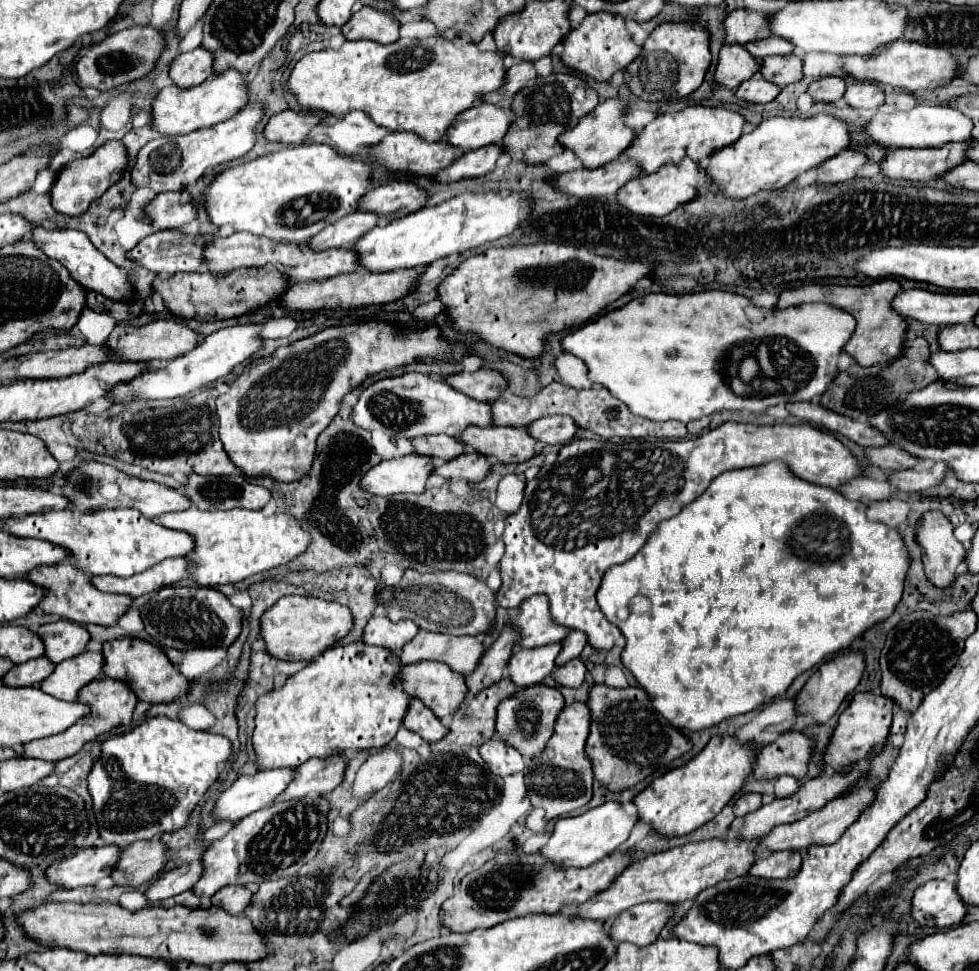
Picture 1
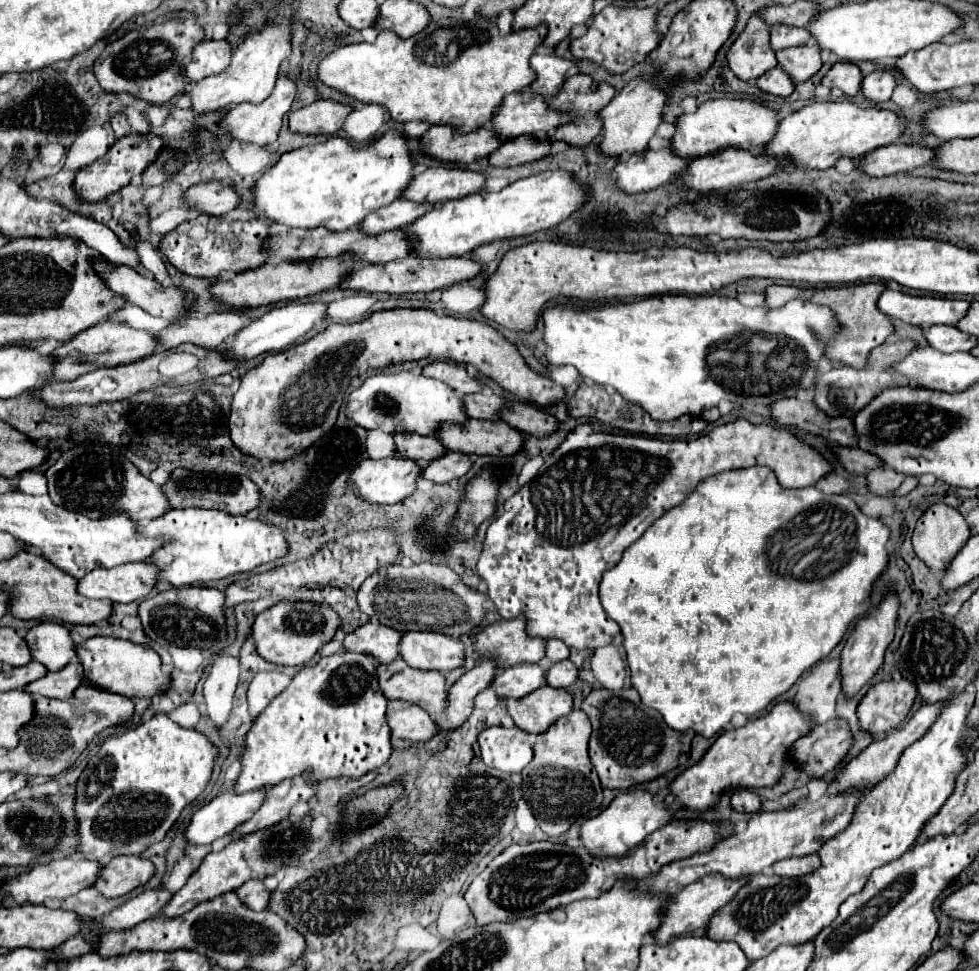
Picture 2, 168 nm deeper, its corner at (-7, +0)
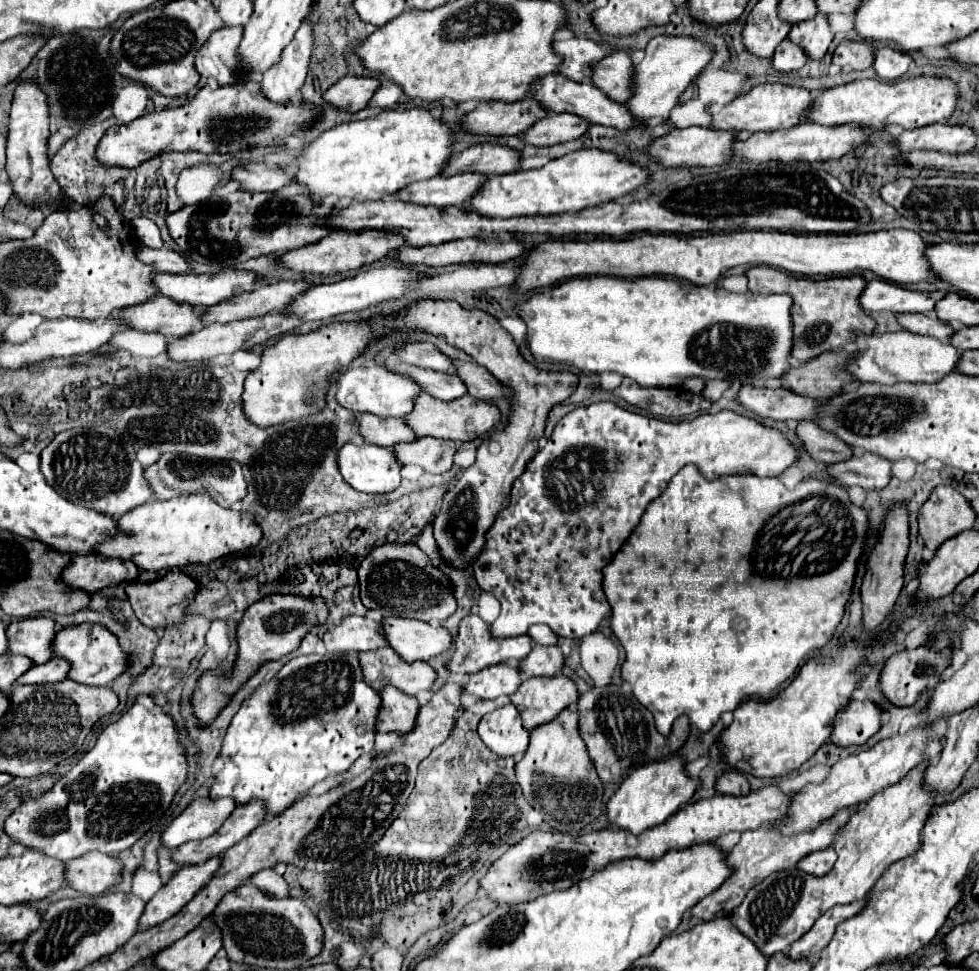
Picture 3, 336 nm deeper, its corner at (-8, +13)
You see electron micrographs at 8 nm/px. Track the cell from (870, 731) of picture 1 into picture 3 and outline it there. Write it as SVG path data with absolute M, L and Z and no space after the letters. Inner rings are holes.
M921 645L917 649L909 649L909 651L899 651L895 655L891 655L881 671L881 691L883 695L893 703L893 705L913 705L919 695L931 689L939 683L941 673L951 665L951 655L953 649L941 649L941 651L933 651L929 645Z

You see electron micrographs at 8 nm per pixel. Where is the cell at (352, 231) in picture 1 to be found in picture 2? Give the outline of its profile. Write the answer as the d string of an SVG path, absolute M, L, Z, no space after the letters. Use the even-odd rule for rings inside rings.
M396 200L390 206L384 206L368 214L368 218L364 218L364 222L358 224L358 228L368 236L398 230L400 226L408 226L408 222L420 218L420 214L426 214L432 208L434 208L432 204L414 204L410 200Z

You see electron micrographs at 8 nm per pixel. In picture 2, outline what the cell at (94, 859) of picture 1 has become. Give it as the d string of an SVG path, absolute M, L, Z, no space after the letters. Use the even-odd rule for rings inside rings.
M62 858L62 860L54 860L54 862L50 862L50 864L38 864L38 866L34 866L28 874L10 878L8 884L4 886L4 890L6 890L14 900L18 900L20 904L26 902L26 900L32 902L32 904L42 904L46 898L64 900L64 898L68 898L68 896L74 896L78 890L92 886L92 884L96 882L96 878L100 876L100 870L102 870L102 864L100 864L98 860Z

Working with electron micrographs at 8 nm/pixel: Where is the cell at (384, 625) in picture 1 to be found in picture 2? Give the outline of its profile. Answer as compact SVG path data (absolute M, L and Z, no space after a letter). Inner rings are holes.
M372 620L354 630L352 634L348 634L344 640L344 648L352 652L368 652L380 664L390 664L400 654L398 648L404 634L406 634L404 630L394 630L390 626Z

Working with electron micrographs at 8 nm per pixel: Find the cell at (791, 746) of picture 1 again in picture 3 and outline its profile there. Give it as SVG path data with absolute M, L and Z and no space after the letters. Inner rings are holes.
M849 701L849 705L837 715L831 741L837 745L865 745L881 729L883 709L871 701Z

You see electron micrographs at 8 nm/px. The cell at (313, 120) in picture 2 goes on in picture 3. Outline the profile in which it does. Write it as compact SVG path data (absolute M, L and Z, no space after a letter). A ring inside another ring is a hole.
M347 75L343 79L339 79L327 93L325 93L325 101L345 109L345 111L359 111L365 109L369 99L373 97L373 93L379 89L381 81L375 77L353 77Z

